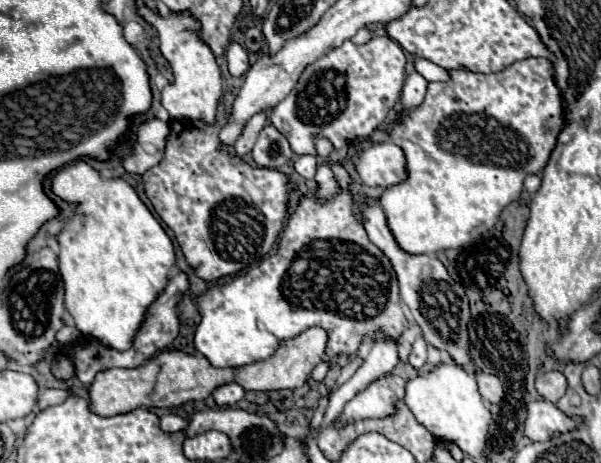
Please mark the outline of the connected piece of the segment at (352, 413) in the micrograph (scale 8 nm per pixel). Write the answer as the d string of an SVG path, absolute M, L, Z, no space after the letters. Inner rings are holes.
M396 374L382 376L374 380L364 392L356 394L354 400L346 402L342 414L332 422L340 430L340 426L346 426L356 420L364 418L386 418L396 412L396 402L404 398L404 378Z

